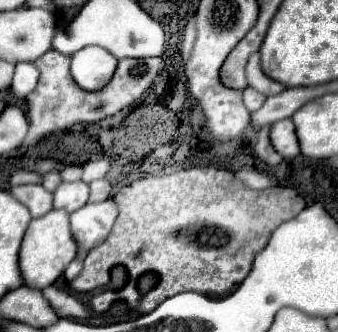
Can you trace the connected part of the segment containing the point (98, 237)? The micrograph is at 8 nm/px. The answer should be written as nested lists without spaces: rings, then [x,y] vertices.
[[[103,200],[99,204],[85,204],[77,212],[71,214],[71,234],[77,242],[77,256],[65,270],[65,278],[73,280],[81,268],[83,260],[95,246],[103,244],[107,240],[113,222],[117,218],[117,206],[113,200]]]

